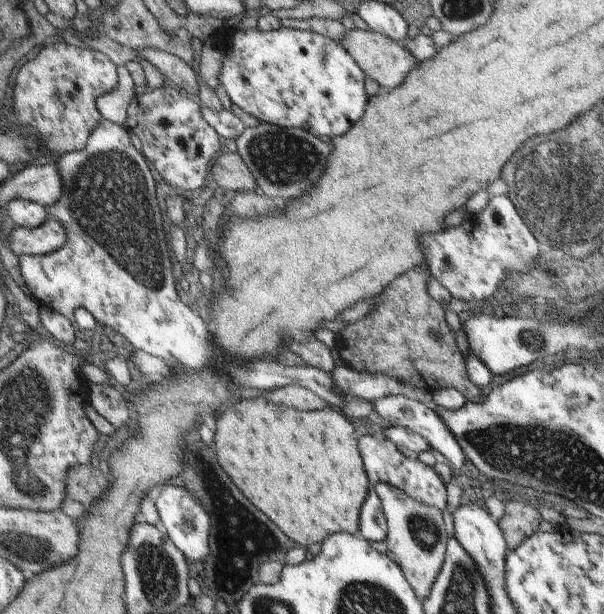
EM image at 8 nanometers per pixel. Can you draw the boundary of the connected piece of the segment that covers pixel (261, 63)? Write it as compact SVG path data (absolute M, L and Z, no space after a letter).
M280 28L279 30L271 31L261 31L261 29L243 29L238 30L227 29L225 31L225 37L227 37L227 32L233 32L231 35L231 47L226 50L225 59L220 75L220 84L223 85L227 91L230 99L241 107L244 111L255 116L258 120L267 122L268 124L278 125L286 128L299 128L309 131L315 135L315 137L320 137L329 141L343 133L347 134L347 131L351 131L351 127L363 117L365 113L365 107L369 105L369 96L366 94L365 89L365 78L366 72L359 67L358 63L355 63L354 56L350 54L343 47L342 43L335 43L333 39L329 37L323 37L323 35L305 31L305 30L293 30Z

